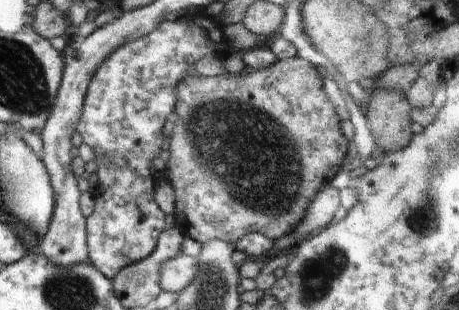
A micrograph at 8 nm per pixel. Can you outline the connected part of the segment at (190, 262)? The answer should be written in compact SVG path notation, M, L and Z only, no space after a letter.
M181 253L166 260L162 265L160 286L166 292L179 293L200 273L200 259Z

